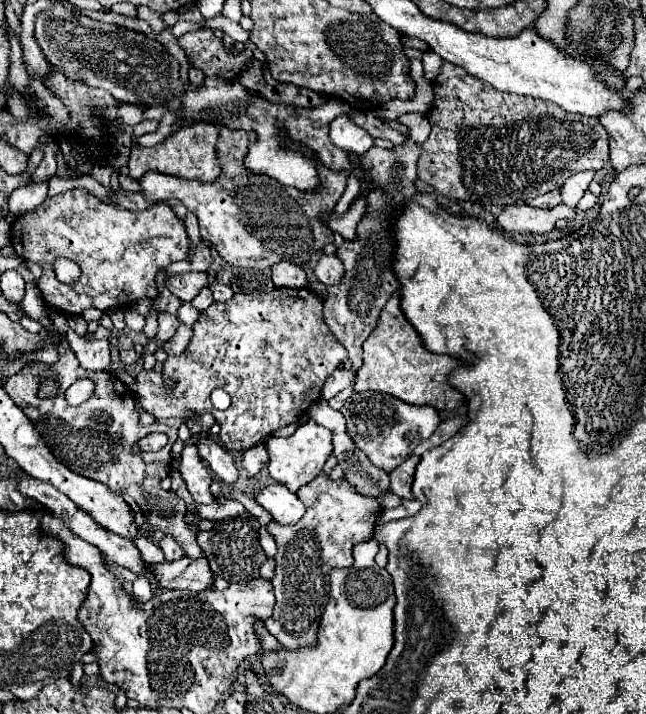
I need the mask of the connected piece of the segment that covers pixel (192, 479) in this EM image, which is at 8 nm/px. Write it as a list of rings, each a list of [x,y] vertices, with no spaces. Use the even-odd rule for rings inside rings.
[[[190,443],[182,451],[182,461],[180,461],[180,473],[182,479],[186,481],[186,487],[196,503],[214,503],[216,497],[210,493],[210,483],[212,483],[212,471],[208,465],[200,459],[196,447]]]

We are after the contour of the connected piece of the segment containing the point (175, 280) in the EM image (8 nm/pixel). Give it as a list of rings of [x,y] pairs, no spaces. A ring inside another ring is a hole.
[[[180,273],[180,275],[170,275],[164,283],[174,297],[180,301],[192,301],[198,291],[208,285],[206,273]]]

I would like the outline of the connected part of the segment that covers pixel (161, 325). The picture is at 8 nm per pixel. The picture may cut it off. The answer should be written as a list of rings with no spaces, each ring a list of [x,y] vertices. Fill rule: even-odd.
[[[160,313],[160,315],[158,315],[158,333],[156,333],[154,341],[156,341],[158,345],[164,345],[166,341],[172,339],[172,335],[176,333],[176,329],[178,329],[178,319],[176,319],[176,315]]]

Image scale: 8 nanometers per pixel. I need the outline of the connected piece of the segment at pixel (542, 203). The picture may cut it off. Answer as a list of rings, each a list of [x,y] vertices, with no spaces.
[[[556,187],[556,189],[552,189],[550,193],[546,193],[546,195],[542,195],[542,197],[536,197],[536,199],[530,199],[530,201],[526,201],[526,203],[532,205],[532,207],[540,207],[540,209],[554,209],[556,205],[562,203],[560,189]]]

